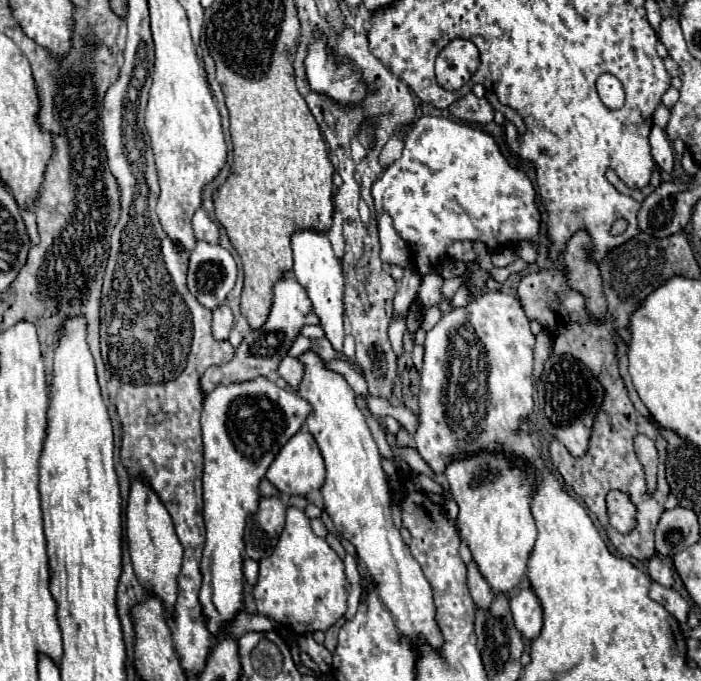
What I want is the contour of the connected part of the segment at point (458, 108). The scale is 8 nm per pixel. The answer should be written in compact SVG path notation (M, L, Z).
M464 95L462 99L454 101L450 105L450 113L462 121L470 121L470 123L490 123L494 119L494 109L492 105L486 101L486 97L476 97L472 95Z

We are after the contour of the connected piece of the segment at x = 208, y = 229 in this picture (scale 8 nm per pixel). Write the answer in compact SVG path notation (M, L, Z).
M198 209L192 223L194 223L194 235L198 241L206 241L212 245L216 245L220 241L220 227L216 225L214 219L210 219L206 209Z

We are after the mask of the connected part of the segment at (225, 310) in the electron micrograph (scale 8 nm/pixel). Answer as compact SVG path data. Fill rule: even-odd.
M220 305L212 313L214 313L214 319L212 319L212 335L214 335L216 341L226 341L228 335L230 335L230 329L234 325L232 311L230 311L228 305Z

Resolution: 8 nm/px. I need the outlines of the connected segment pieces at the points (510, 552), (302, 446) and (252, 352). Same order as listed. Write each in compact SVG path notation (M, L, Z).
M478 451L466 459L452 459L444 473L452 497L460 507L458 523L462 539L468 543L480 573L494 593L514 589L526 573L536 541L536 523L530 505L536 493L538 471L526 459L504 451Z
M302 429L298 431L282 449L280 453L276 455L274 463L270 465L268 473L266 473L266 479L282 493L282 495L300 495L300 497L306 497L310 491L314 489L320 489L324 485L324 477L326 477L326 471L324 471L324 459L320 455L320 449L314 441L314 437Z
M288 275L286 279L278 281L274 287L274 303L272 303L268 321L260 329L256 329L244 337L244 341L236 349L230 363L208 369L202 377L202 385L220 385L220 383L226 385L226 383L252 381L256 377L274 377L280 361L286 357L288 349L292 347L292 343L296 341L296 337L300 335L300 329L304 325L318 325L318 317L314 317L314 313L310 313L310 301L308 301L302 285L298 285L296 279L292 275Z

